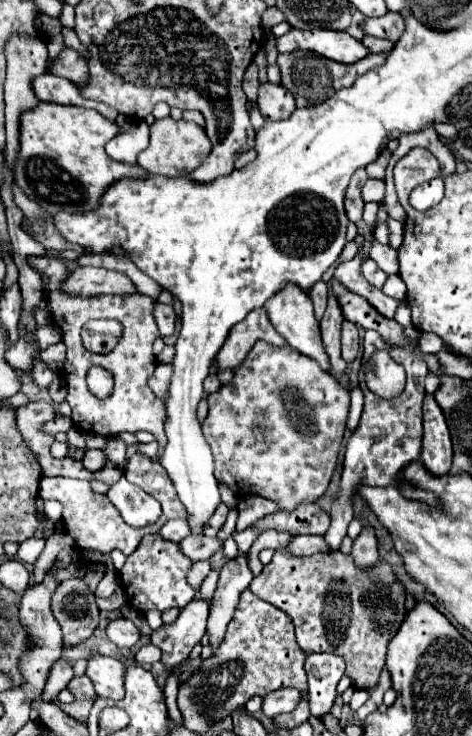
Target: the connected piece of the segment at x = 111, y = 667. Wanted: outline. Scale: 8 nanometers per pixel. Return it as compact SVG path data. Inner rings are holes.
M91 652L87 660L87 670L85 674L91 678L95 692L99 696L109 696L109 698L123 698L125 688L123 688L123 674L125 668L117 658L103 656L99 652Z

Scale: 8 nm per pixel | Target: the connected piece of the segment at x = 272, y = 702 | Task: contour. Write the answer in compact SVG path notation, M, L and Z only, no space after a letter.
M297 688L275 690L263 698L263 712L271 718L275 718L277 714L283 714L283 712L291 712L301 702L301 696L303 696L303 692Z

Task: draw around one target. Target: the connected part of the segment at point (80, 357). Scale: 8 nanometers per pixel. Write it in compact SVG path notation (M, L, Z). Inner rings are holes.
M37 256L31 258L31 264L35 264L41 272L49 276L49 298L53 304L51 318L59 326L63 342L67 346L67 360L63 368L63 376L67 382L67 402L73 410L71 418L73 424L85 432L95 432L105 438L117 436L119 432L137 432L147 430L151 432L161 448L159 456L165 446L165 432L163 432L163 418L165 418L165 402L153 394L153 390L147 386L149 376L155 370L155 356L153 356L153 342L159 336L157 324L153 318L153 298L135 294L135 296L91 296L91 298L79 298L79 296L65 296L59 290L59 284L67 276L67 268L61 260L53 256ZM91 318L115 318L123 326L123 336L117 342L117 346L107 354L95 354L85 350L81 340L81 328ZM91 366L101 366L109 370L115 376L115 390L107 398L97 398L87 388L87 372Z

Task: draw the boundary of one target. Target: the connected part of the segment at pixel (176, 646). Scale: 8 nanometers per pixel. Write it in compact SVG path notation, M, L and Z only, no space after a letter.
M203 598L191 600L181 608L179 618L171 624L163 624L151 634L151 644L161 648L163 664L171 670L181 660L189 656L195 644L201 642L205 634L205 622L209 614L209 604Z

